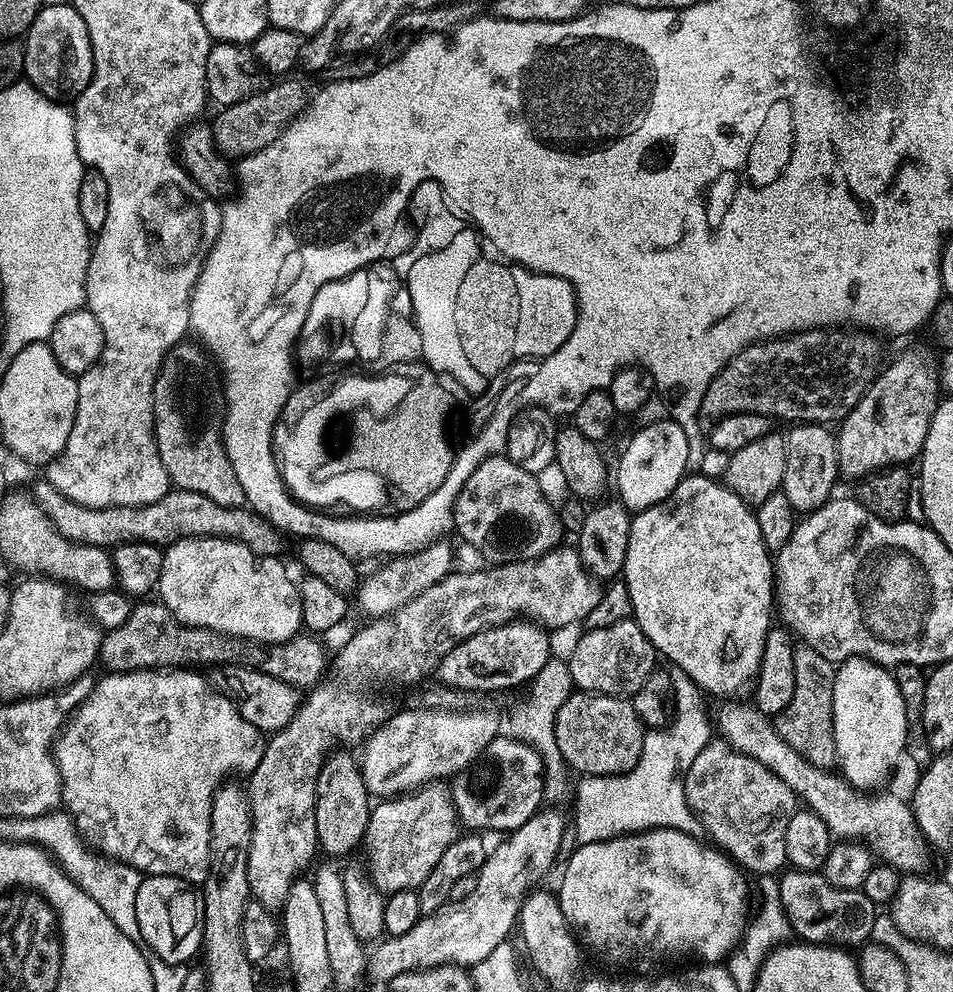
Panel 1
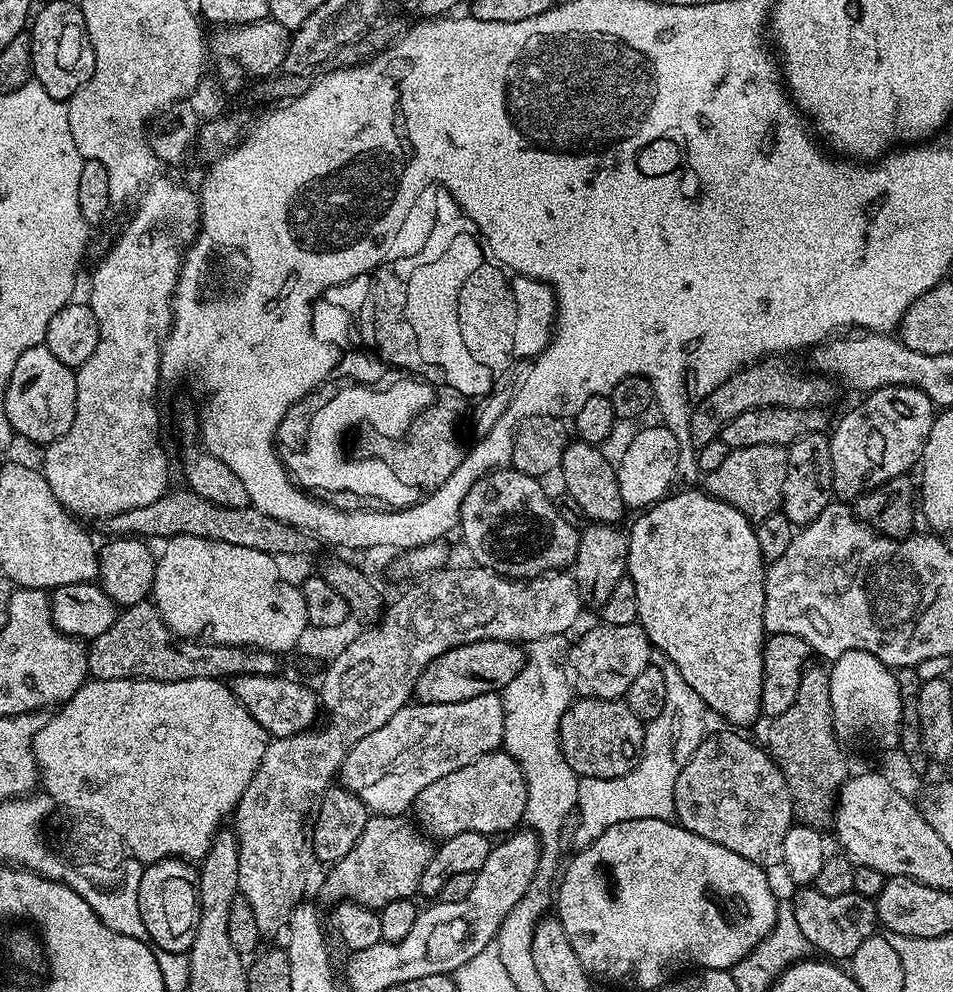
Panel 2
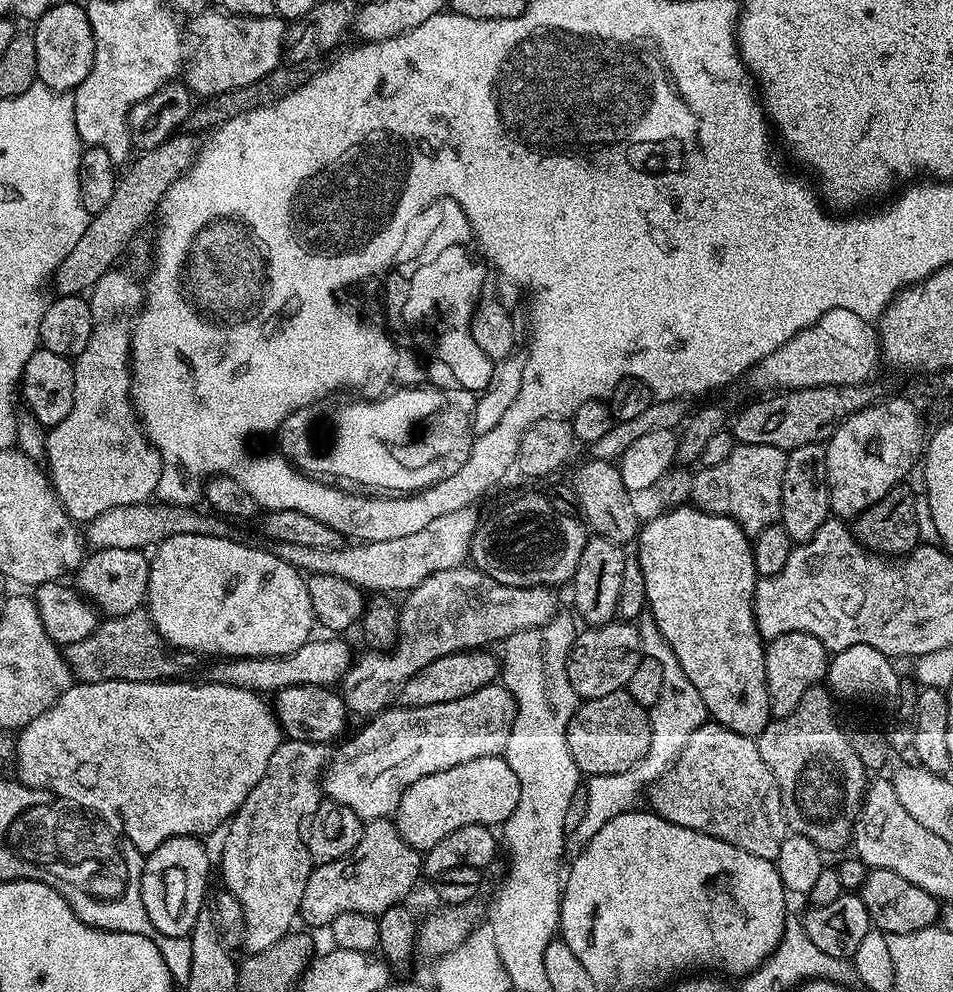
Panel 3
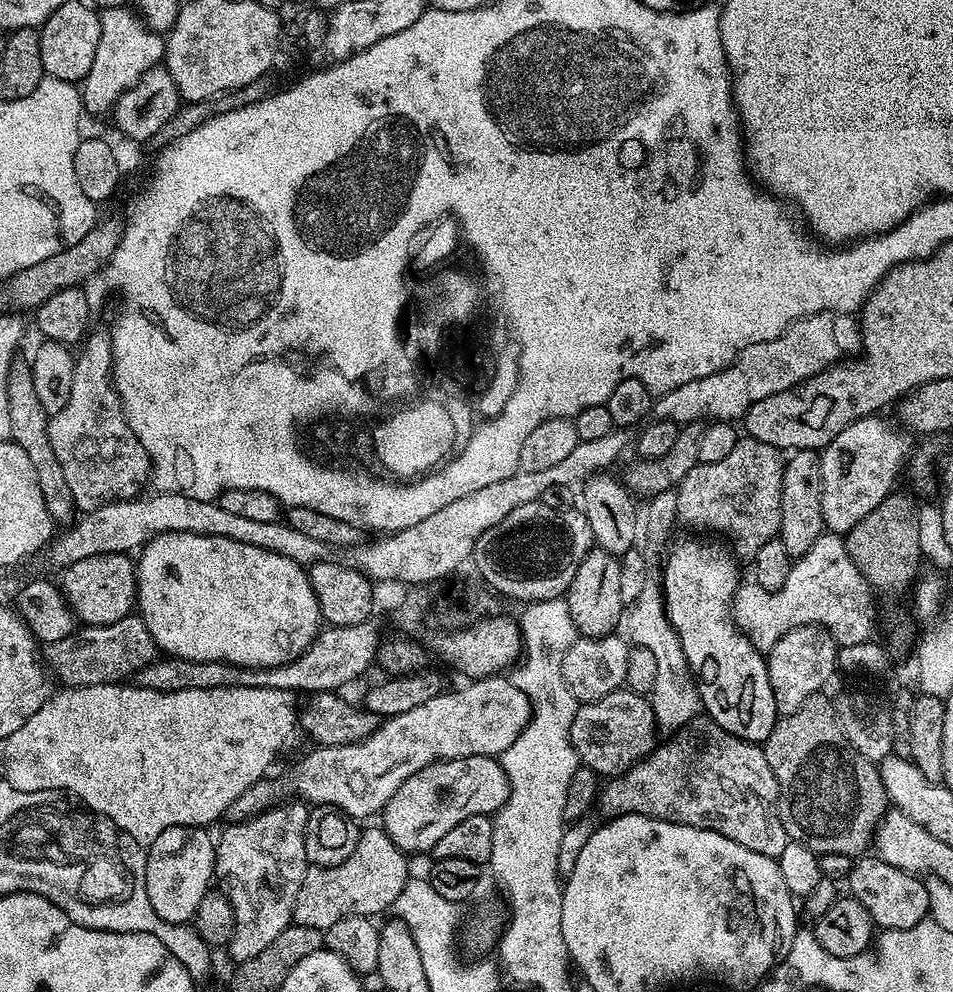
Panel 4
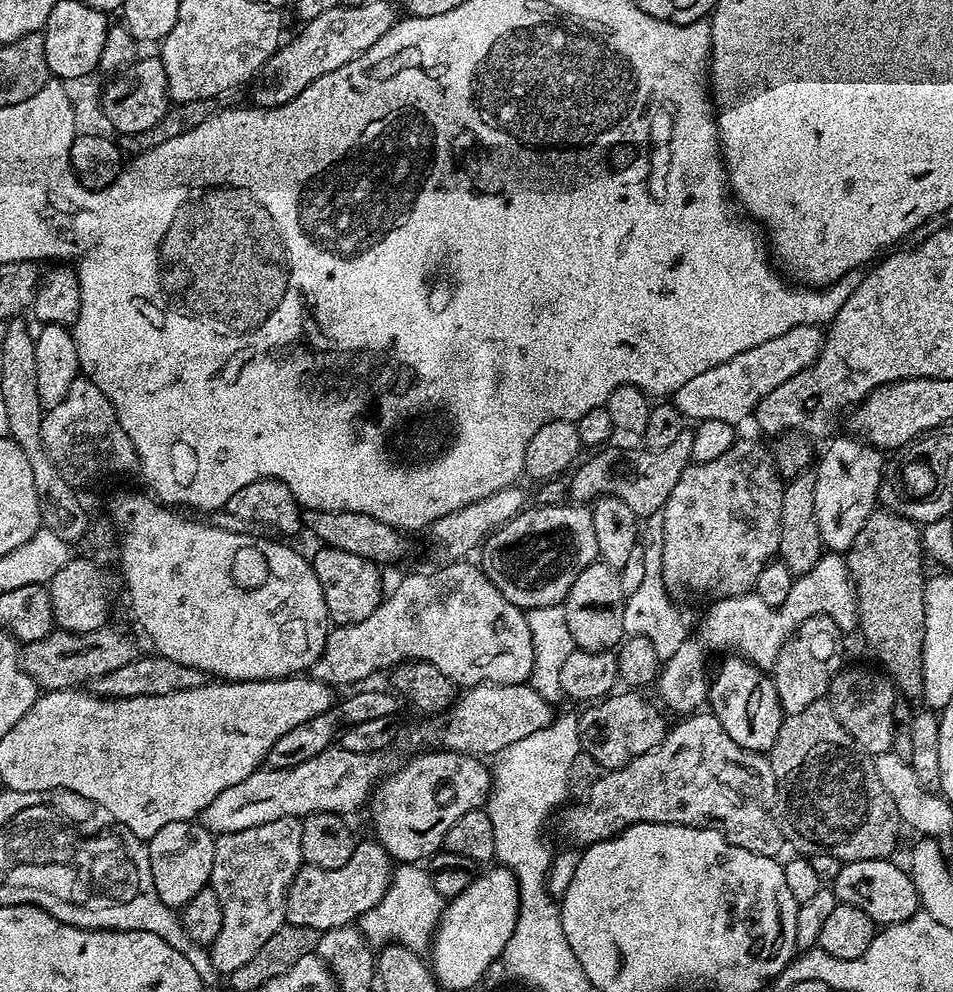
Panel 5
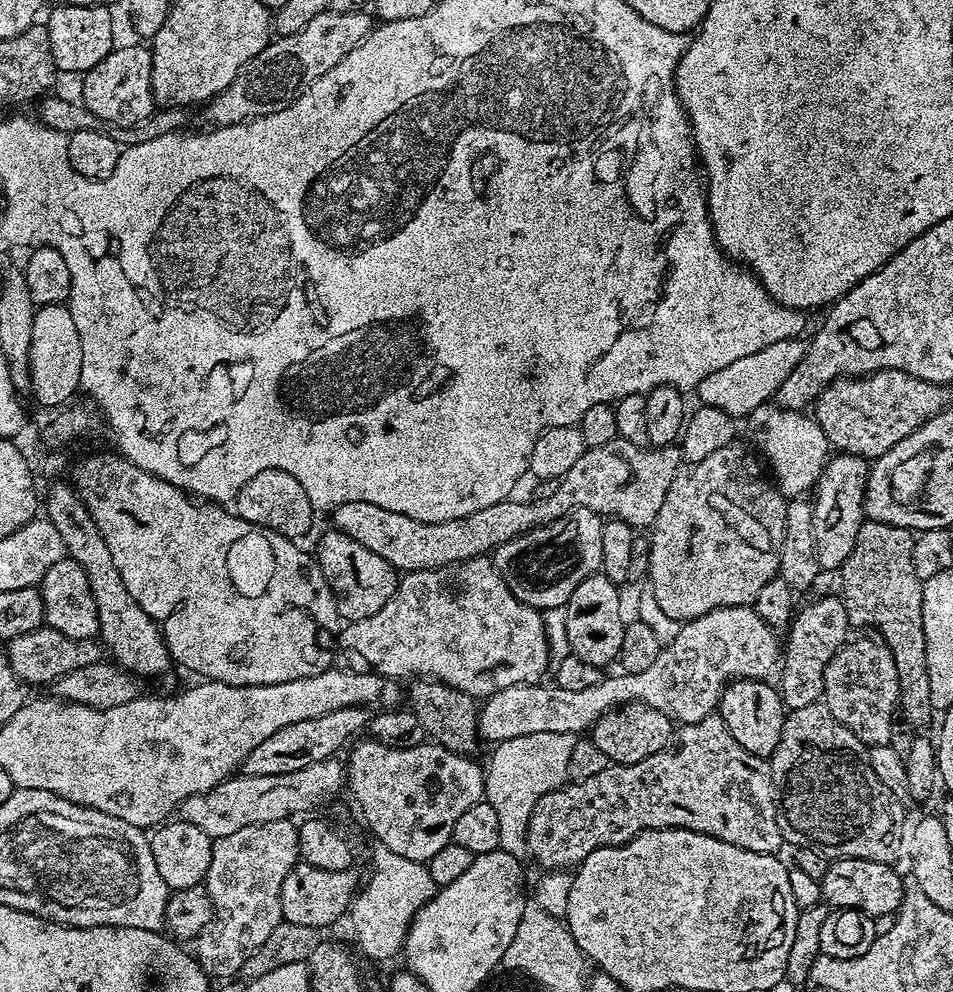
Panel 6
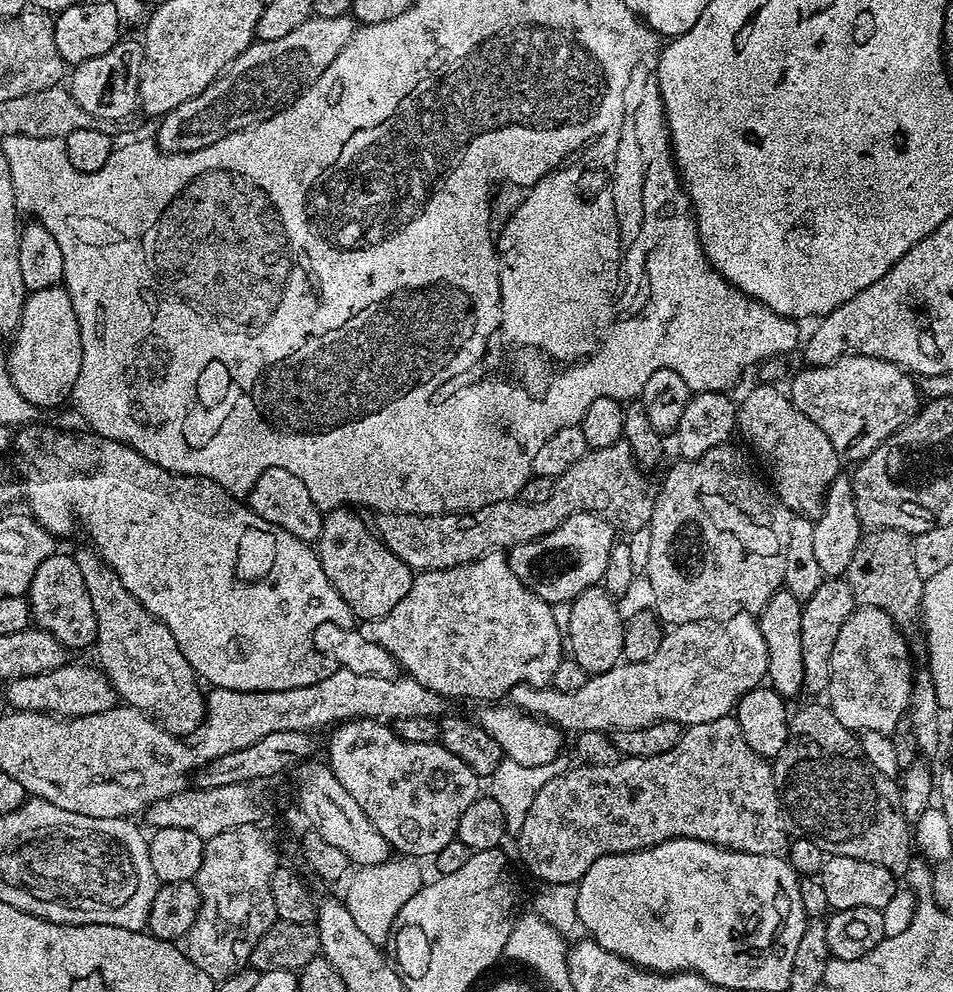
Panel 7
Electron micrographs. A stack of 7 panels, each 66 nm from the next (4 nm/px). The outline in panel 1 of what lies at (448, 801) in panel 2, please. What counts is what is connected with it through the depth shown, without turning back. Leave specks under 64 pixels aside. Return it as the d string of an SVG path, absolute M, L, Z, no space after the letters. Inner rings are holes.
M497 734L490 742L486 756L487 759L490 758L496 763L496 785L493 786L492 792L483 796L482 793L475 792L466 781L457 779L455 781L457 784L451 785L450 788L452 807L456 810L459 823L465 829L484 830L480 828L489 828L492 832L507 834L518 830L518 826L526 826L526 822L530 822L530 818L541 811L542 801L544 800L544 762L533 748L508 734Z

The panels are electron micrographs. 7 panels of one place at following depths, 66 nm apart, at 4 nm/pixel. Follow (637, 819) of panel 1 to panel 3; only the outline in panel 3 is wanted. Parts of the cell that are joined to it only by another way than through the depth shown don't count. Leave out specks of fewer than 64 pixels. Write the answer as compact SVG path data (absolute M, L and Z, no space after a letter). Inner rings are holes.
M651 618L639 621L640 646L643 655L647 659L658 662L662 666L662 690L658 694L658 702L650 709L648 721L650 722L650 750L634 767L622 774L606 774L605 776L587 777L582 788L582 800L584 796L584 813L576 825L571 825L566 836L566 848L569 853L575 854L581 848L585 848L588 842L614 818L623 812L633 811L637 807L636 799L640 791L647 789L656 783L680 756L680 752L688 744L690 734L698 730L709 719L706 706L702 702L702 694L694 690L694 682L686 678L686 670L678 666L678 658L674 658L674 650L662 638L658 626Z

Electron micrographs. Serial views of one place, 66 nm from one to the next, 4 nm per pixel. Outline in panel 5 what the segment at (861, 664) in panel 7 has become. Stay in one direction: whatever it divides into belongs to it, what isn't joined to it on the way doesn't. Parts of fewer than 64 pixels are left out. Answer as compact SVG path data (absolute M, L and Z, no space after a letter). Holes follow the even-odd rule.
M841 667L830 682L826 699L831 704L840 725L869 757L875 758L883 752L893 751L892 743L898 724L896 720L892 721L892 715L896 712L898 693L896 685L883 671Z

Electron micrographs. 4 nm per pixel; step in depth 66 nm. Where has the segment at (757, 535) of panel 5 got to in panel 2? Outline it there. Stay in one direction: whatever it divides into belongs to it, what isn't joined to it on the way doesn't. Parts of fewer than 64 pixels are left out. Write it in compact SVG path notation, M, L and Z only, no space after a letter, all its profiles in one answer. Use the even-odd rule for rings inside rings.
M778 444L733 448L718 470L703 477L703 487L712 496L734 506L749 520L755 522L774 514L782 502L782 482L786 482L787 447Z

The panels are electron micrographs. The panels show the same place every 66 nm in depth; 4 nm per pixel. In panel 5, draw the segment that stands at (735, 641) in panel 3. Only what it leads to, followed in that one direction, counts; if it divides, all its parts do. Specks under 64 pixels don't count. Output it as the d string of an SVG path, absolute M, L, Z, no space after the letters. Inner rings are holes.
M725 660L728 661L717 672L715 669L710 680L707 699L710 711L718 718L718 722L722 722L722 730L726 730L726 734L730 734L730 738L734 738L738 746L751 752L771 753L785 718L772 677L765 669L748 660Z

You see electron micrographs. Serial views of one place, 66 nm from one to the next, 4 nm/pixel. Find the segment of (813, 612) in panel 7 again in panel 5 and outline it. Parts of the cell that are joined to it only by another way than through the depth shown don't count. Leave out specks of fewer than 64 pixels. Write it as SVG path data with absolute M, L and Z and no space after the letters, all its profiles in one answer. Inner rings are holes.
M829 616L806 618L796 627L796 633L784 643L774 666L770 670L774 690L778 694L780 709L785 716L806 710L810 702L825 699L828 687L842 667L840 659L844 656L844 640L840 628Z

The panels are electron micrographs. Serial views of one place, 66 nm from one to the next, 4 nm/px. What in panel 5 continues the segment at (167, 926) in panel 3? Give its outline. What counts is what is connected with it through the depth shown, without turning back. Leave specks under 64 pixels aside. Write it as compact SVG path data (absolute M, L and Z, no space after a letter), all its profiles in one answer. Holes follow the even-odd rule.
M196 820L166 822L158 834L147 841L150 868L154 878L154 890L166 907L173 910L183 909L184 905L198 894L198 890L209 887L214 866L214 846L216 836Z

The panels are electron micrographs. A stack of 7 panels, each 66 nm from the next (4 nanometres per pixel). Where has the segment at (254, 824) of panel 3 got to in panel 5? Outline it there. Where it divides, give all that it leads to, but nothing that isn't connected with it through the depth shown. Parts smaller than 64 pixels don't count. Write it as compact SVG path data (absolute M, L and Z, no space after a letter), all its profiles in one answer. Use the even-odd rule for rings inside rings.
M299 816L278 818L278 822L266 822L262 826L250 826L250 830L238 830L234 834L216 836L214 866L210 887L222 902L222 930L210 945L212 965L217 973L230 974L238 966L250 962L262 945L286 922L286 898L290 882L304 864L302 854L302 820Z

